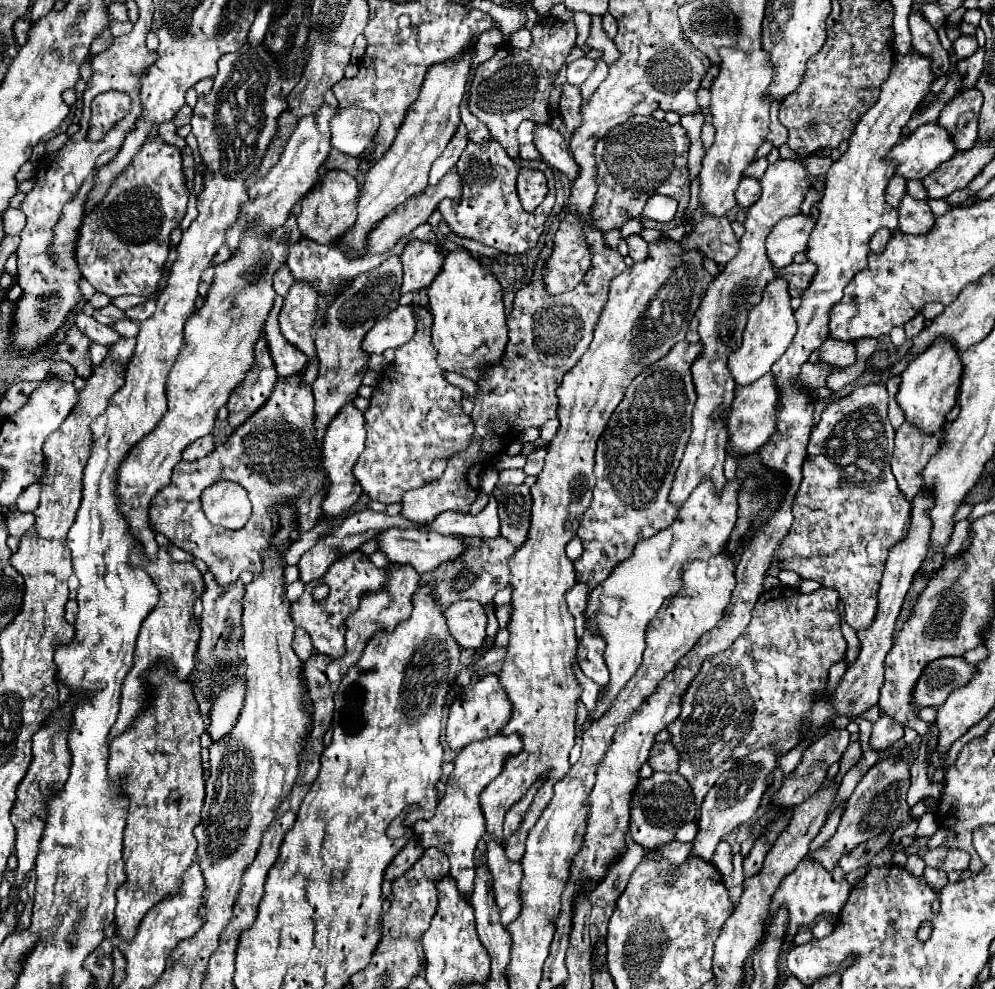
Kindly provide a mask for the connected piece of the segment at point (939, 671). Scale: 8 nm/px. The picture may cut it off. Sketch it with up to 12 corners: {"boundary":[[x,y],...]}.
{"boundary":[[962,657],[928,663],[914,703],[940,707],[966,685],[976,667]]}

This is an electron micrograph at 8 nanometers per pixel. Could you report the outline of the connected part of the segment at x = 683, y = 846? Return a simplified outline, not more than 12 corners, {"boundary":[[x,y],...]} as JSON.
{"boundary":[[680,841],[666,843],[648,851],[646,855],[664,857],[672,865],[680,865],[688,859],[692,843]]}

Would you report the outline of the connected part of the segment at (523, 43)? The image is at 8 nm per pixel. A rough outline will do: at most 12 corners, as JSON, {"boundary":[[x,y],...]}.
{"boundary":[[526,27],[510,35],[510,45],[516,49],[528,49],[532,35]]}

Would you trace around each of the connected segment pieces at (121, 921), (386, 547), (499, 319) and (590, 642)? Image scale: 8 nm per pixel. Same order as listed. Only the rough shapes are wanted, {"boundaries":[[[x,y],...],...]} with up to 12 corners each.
{"boundaries":[[[168,667],[110,743],[126,777],[118,937],[196,859],[204,721]],[[390,527],[376,535],[392,563],[422,575],[466,551],[464,537]],[[446,251],[428,287],[442,369],[478,381],[508,343],[500,283]],[[588,623],[578,641],[578,667],[596,685],[606,687],[604,637]]]}

